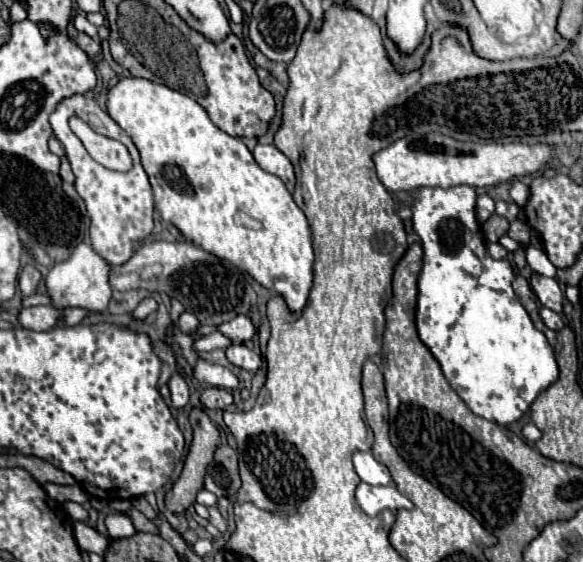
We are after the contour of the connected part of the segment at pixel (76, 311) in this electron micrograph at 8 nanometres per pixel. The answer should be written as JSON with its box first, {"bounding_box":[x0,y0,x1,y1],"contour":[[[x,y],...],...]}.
{"bounding_box":[64,308,88,326],"contour":[[[68,308],[68,310],[64,310],[64,324],[66,324],[66,326],[74,326],[74,324],[82,322],[82,318],[84,318],[86,314],[88,314],[88,312],[82,310],[82,308]]]}

